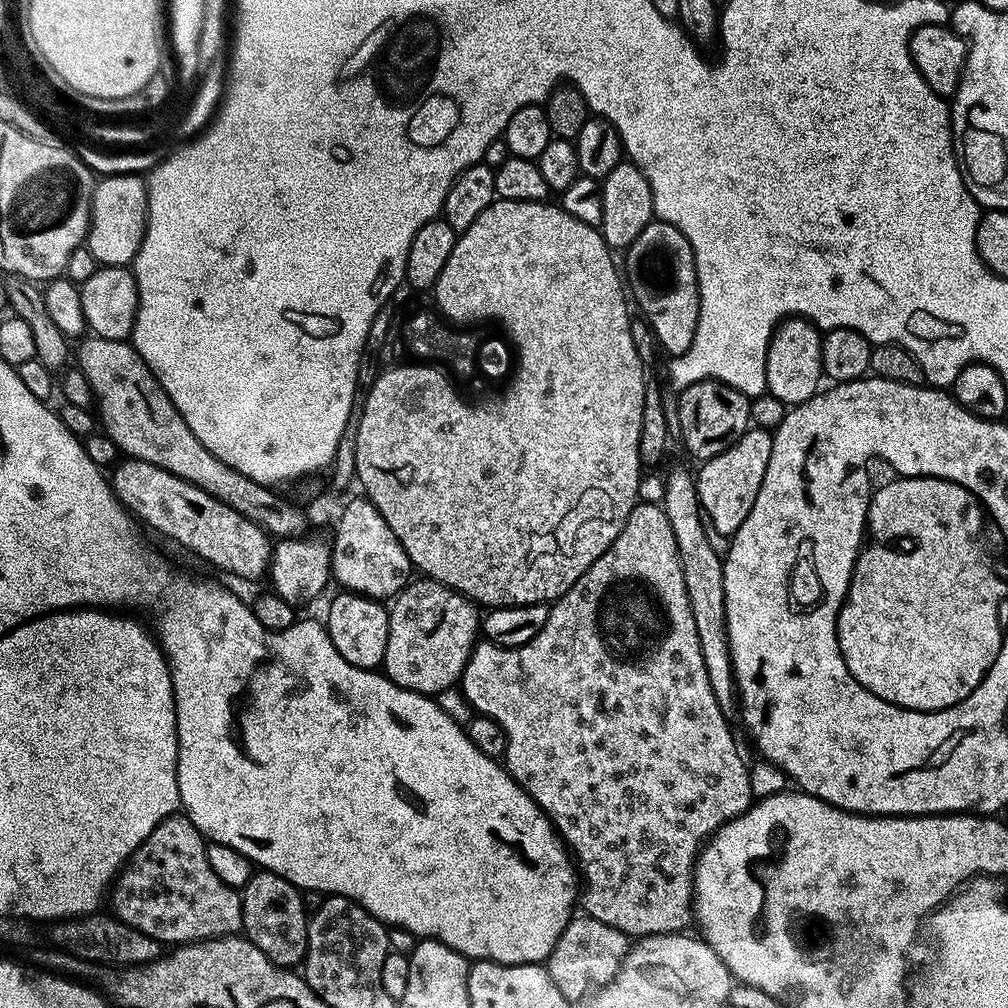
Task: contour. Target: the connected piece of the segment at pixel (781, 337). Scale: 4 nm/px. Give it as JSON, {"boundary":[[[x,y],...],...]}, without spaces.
{"boundary":[[[787,319],[783,322],[778,329],[776,329],[775,336],[772,339],[772,344],[769,346],[768,352],[768,389],[767,391],[772,395],[774,398],[778,398],[781,400],[783,404],[789,406],[795,406],[798,404],[805,404],[806,402],[810,402],[812,397],[817,395],[821,391],[822,385],[820,385],[820,376],[821,380],[822,377],[825,375],[824,371],[824,336],[819,328],[816,327],[815,324],[812,323],[811,320],[807,319]]]}

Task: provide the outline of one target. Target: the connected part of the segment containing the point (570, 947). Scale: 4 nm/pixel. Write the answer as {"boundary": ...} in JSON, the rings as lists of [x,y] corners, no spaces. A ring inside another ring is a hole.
{"boundary":[[[573,919],[552,951],[552,956],[546,961],[555,986],[571,1002],[578,1002],[587,992],[592,994],[605,988],[619,974],[630,951],[630,940],[624,933],[597,920],[583,919]]]}

